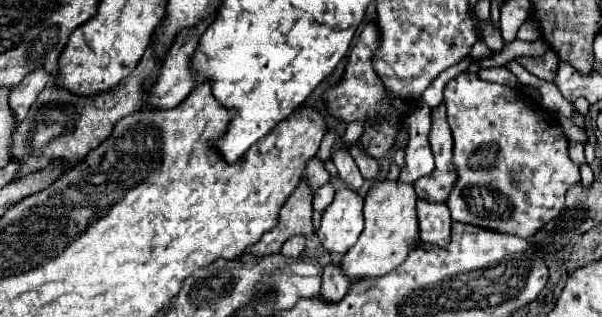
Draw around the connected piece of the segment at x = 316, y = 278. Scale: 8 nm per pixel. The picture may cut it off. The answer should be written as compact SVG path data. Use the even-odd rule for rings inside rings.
M321 269L313 277L303 277L303 295L301 297L319 295L319 287L321 287Z

